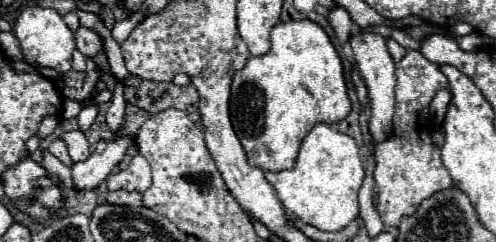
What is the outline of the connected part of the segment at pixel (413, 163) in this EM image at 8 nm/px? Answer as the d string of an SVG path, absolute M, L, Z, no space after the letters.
M410 50L398 62L398 66L396 66L396 108L394 108L392 136L377 144L374 150L374 156L376 156L376 168L374 168L376 210L378 210L384 226L398 226L400 218L412 214L422 200L430 198L434 192L438 192L442 188L448 188L452 184L450 174L446 172L446 168L442 163L440 148L436 144L432 144L432 140L430 140L432 118L430 118L428 106L430 106L430 100L434 98L434 94L442 88L448 88L448 80L440 72L440 66L426 60L420 52Z

